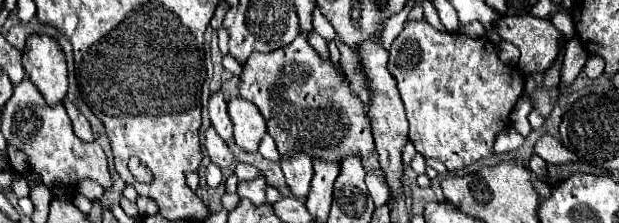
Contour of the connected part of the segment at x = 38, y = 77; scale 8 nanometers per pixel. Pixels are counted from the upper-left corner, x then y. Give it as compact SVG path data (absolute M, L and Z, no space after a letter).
M32 34L26 40L22 66L26 70L26 78L32 80L48 106L54 106L56 102L62 102L66 98L68 70L64 52L56 40Z

